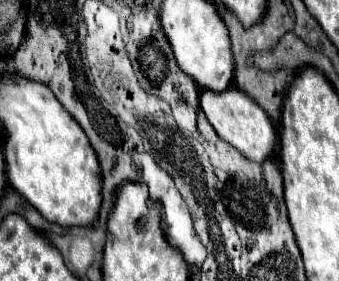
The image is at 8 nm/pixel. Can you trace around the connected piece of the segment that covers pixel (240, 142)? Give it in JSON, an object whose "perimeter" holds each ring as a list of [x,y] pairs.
{"perimeter":[[[227,88],[223,92],[203,90],[201,108],[203,108],[209,124],[215,128],[217,136],[223,142],[231,144],[235,150],[239,150],[245,158],[249,158],[253,162],[263,162],[271,154],[275,140],[277,140],[275,128],[269,122],[263,108],[259,108],[243,90],[237,90],[237,88]]]}

